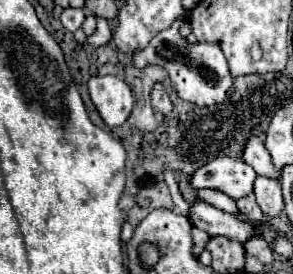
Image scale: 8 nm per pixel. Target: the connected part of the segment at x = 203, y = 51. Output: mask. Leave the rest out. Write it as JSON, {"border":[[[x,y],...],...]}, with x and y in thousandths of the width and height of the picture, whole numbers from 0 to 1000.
{"border":[[[597,69],[597,84],[584,84],[570,113],[549,113],[509,157],[509,186],[495,179],[461,193],[454,208],[461,237],[468,245],[495,245],[502,230],[549,237],[577,266],[577,288],[597,332],[611,332],[611,354],[625,369],[645,369],[679,391],[727,391],[727,383],[768,376],[782,354],[795,354],[802,310],[747,157],[638,157],[638,142],[618,135],[611,120],[611,99],[625,84],[631,69]]]}

